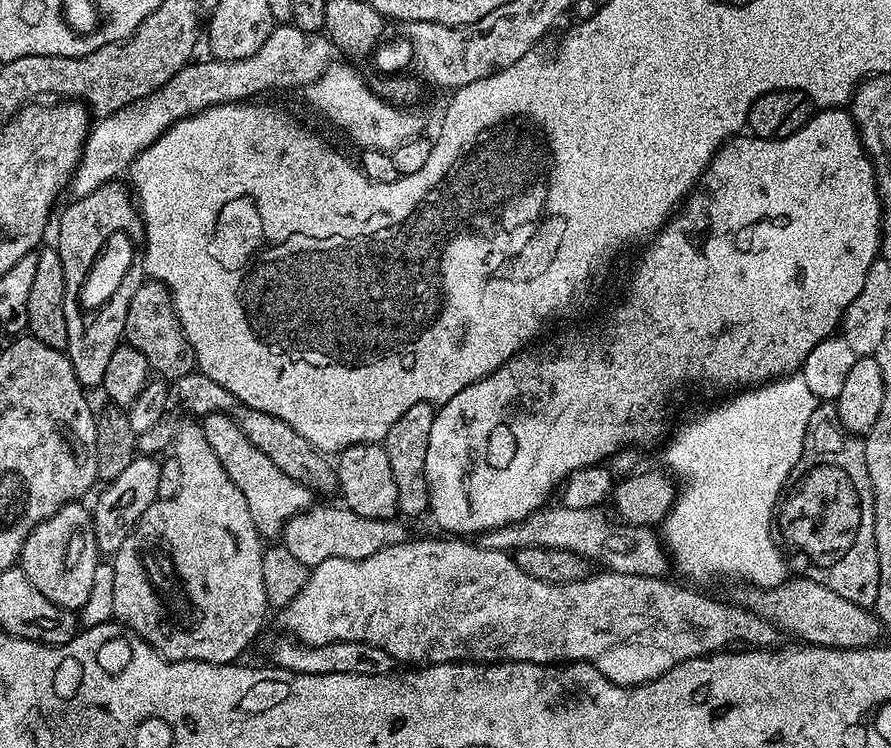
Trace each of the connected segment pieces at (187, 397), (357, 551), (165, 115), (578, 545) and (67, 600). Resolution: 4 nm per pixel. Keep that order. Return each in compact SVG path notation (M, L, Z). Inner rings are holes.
M193 370L190 374L171 381L167 387L166 406L162 411L162 418L146 433L137 435L136 451L139 455L156 458L161 455L159 452L163 448L165 451L171 445L176 438L178 425L185 419L184 408L192 418L203 418L215 412L224 412L235 420L237 426L246 434L246 438L250 438L250 442L258 446L258 450L262 450L262 454L266 454L266 458L270 458L270 462L274 462L274 466L282 470L282 474L294 478L294 482L306 486L313 494L320 495L321 492L322 495L328 496L339 489L335 463L325 453L319 452L313 444L306 442L306 438L302 438L302 434L298 434L298 430L290 426L290 422L282 422L282 418L274 418L274 414L266 414L262 410L254 410L241 404L237 396L230 394L230 390L218 386L218 382L214 382L205 372L199 370Z
M313 506L308 511L287 520L282 533L282 547L290 550L290 554L294 554L294 558L298 558L298 562L302 562L310 570L326 562L326 558L370 558L370 554L378 554L378 550L401 544L409 539L410 533L399 522L401 523L396 518L362 518L343 506Z
M284 22L281 28L280 25L273 27L270 38L266 38L266 42L262 42L262 46L258 46L258 50L250 58L230 61L208 58L205 64L190 62L182 70L178 70L178 74L174 74L174 78L170 78L170 82L166 82L146 98L142 98L110 116L103 116L91 125L78 166L72 172L70 192L73 192L73 197L79 198L94 194L94 190L98 190L98 186L113 183L117 178L120 178L123 172L125 175L131 169L133 162L136 161L136 155L151 146L167 128L174 126L179 120L185 120L188 116L195 116L196 113L204 112L219 104L239 104L251 101L253 98L259 97L256 96L259 92L268 92L271 88L301 87L300 89L303 89L333 67L332 52L334 53L334 45L327 35L303 32L290 22Z
M545 506L532 512L522 522L514 522L483 533L478 543L482 548L514 554L519 548L538 546L550 550L570 550L589 562L597 560L607 571L618 574L663 577L670 568L670 557L651 527L625 524L615 515L604 513L603 507L574 510L563 506Z
M80 502L63 504L50 518L46 518L41 524L36 524L22 546L18 561L18 566L26 574L26 578L30 578L30 582L34 582L34 586L38 586L38 590L42 590L46 598L50 598L50 602L69 610L78 610L86 606L86 598L90 594L90 586L94 582L94 570L98 563L96 535L92 529L92 513L82 505L83 503Z

